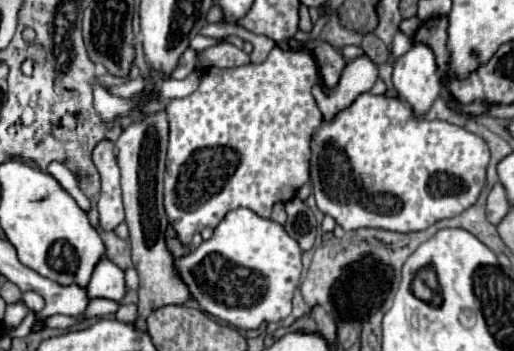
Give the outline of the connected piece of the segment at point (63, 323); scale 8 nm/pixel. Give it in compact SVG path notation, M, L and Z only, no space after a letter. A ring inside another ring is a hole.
M53 315L53 317L47 317L47 319L45 319L45 327L47 327L47 329L67 329L69 325L73 325L73 323L81 321L81 319L83 319L83 317L73 319L73 317L67 317L67 315Z

